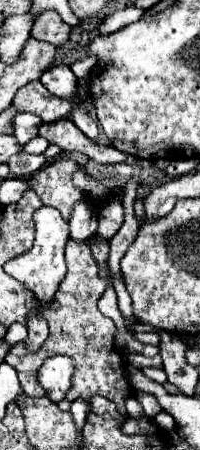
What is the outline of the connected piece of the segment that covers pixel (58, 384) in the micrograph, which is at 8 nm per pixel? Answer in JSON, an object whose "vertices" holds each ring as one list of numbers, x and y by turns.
{"vertices":[[65,356,49,358,37,372,37,380,43,386,45,396,55,404,65,398,71,376,73,376,73,360,69,360]]}

